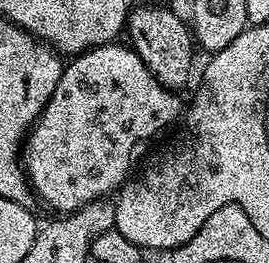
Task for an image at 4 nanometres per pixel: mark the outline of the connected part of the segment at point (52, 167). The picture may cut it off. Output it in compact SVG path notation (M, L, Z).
M114 41L93 47L64 64L51 101L41 110L23 144L23 166L29 176L29 186L34 196L42 199L53 213L72 213L91 201L120 192L134 170L133 154L137 146L155 138L164 127L182 118L181 95L161 85L132 46L120 47L119 44Z

